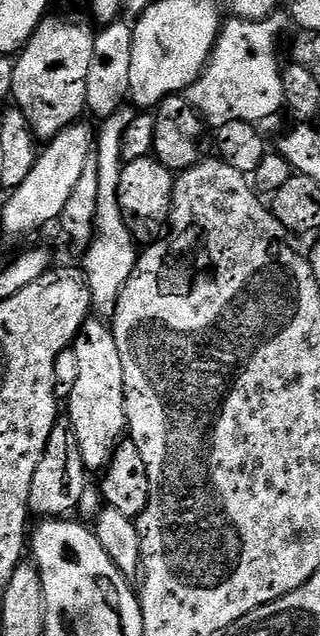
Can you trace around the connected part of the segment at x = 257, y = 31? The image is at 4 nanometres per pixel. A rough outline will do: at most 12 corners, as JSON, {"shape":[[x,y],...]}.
{"shape":[[223,25],[184,91],[211,127],[287,105],[282,26]]}

